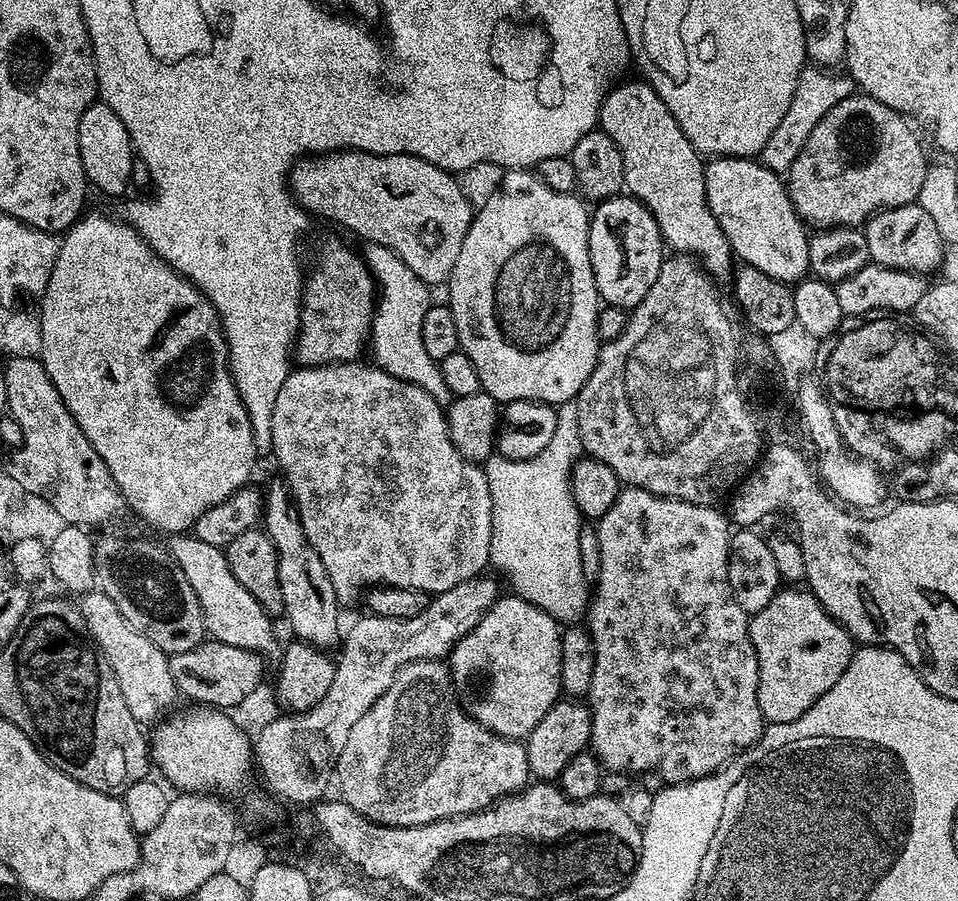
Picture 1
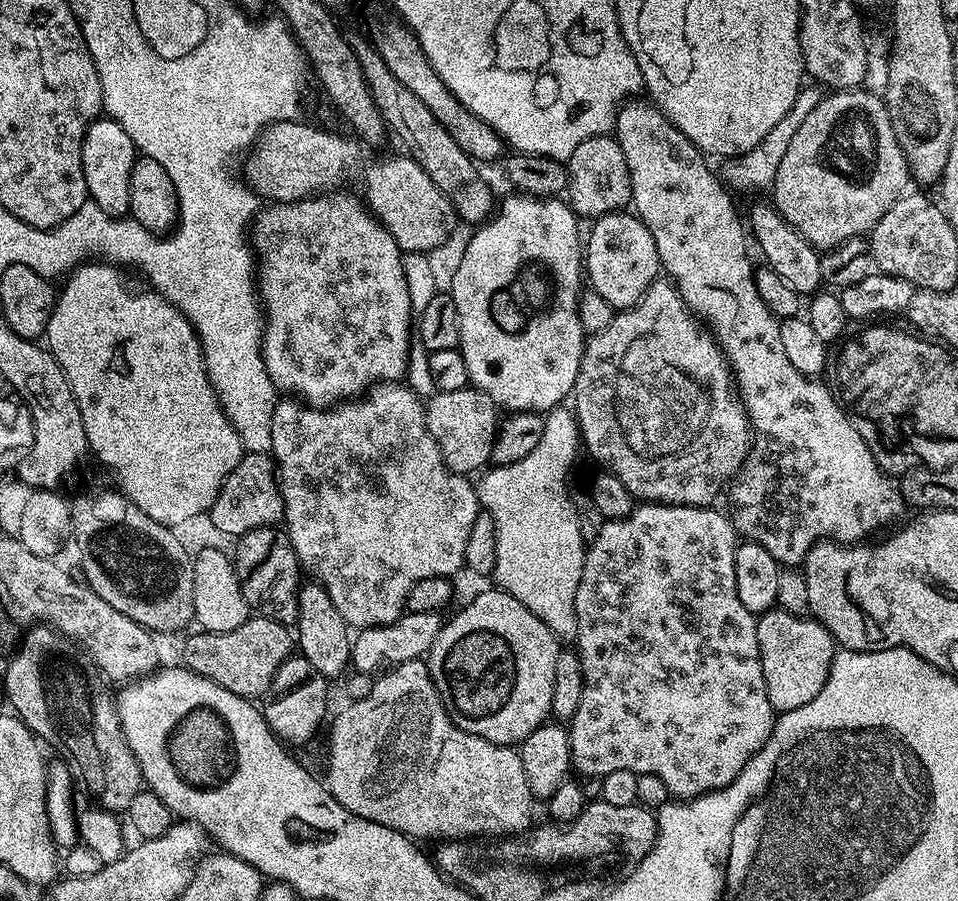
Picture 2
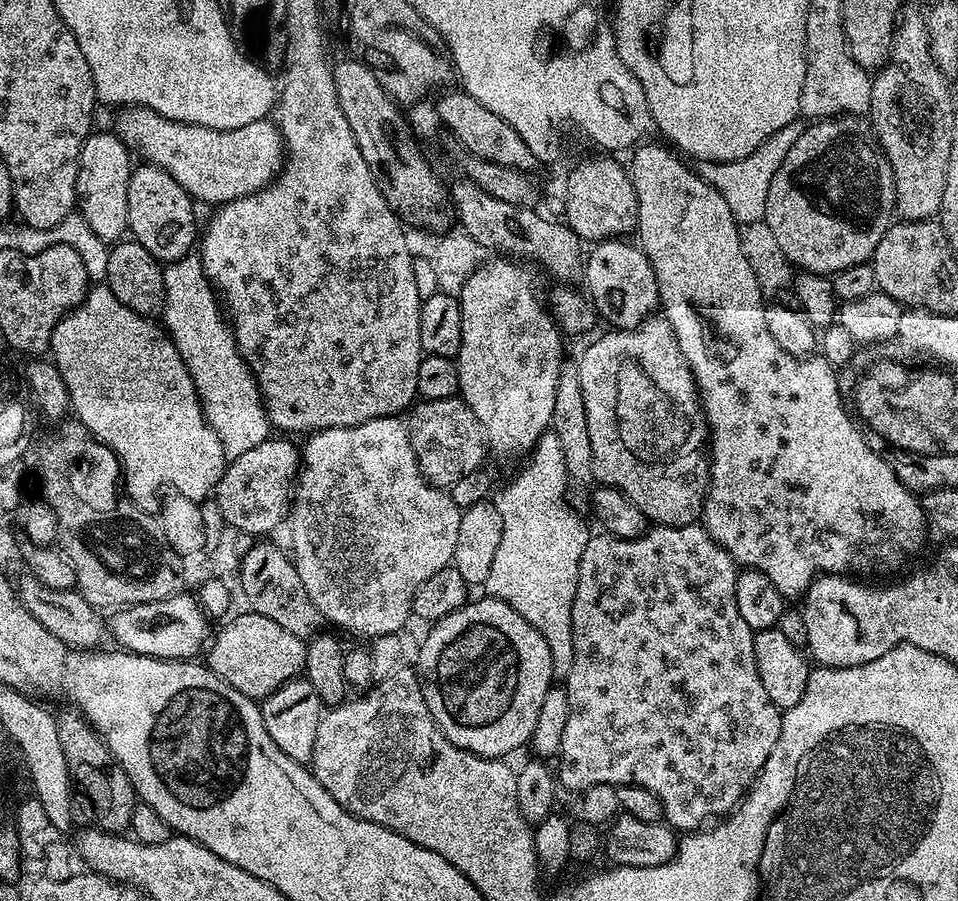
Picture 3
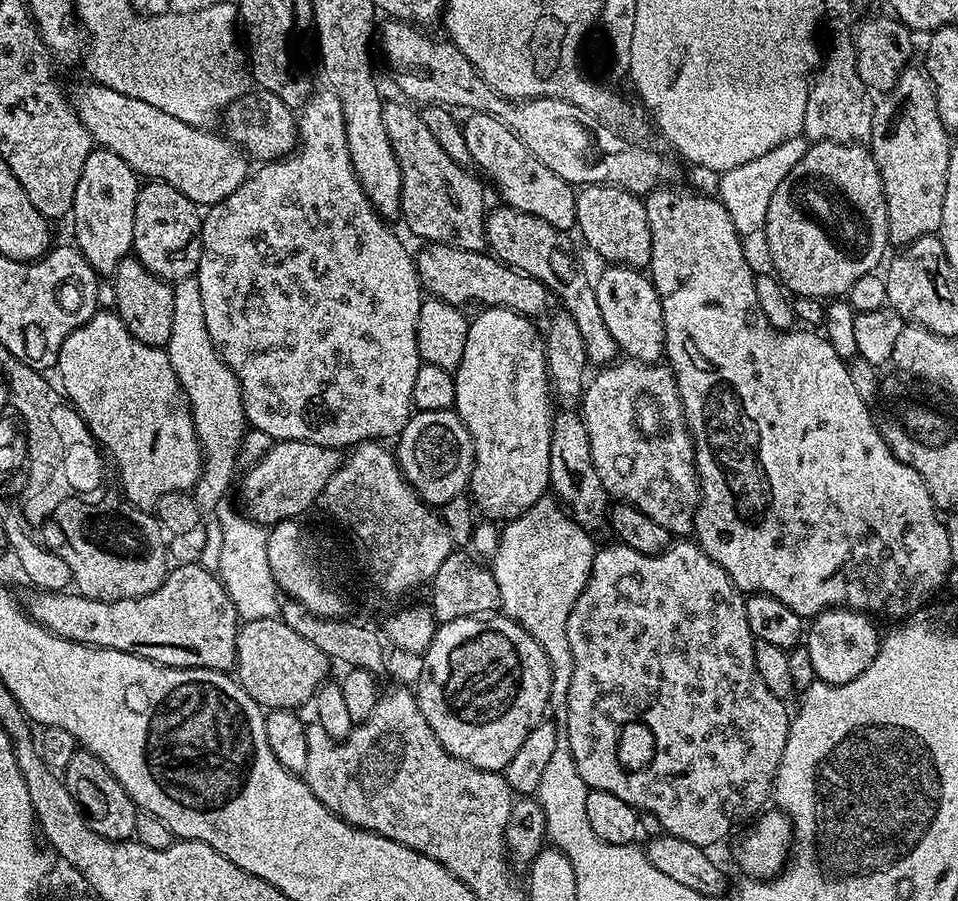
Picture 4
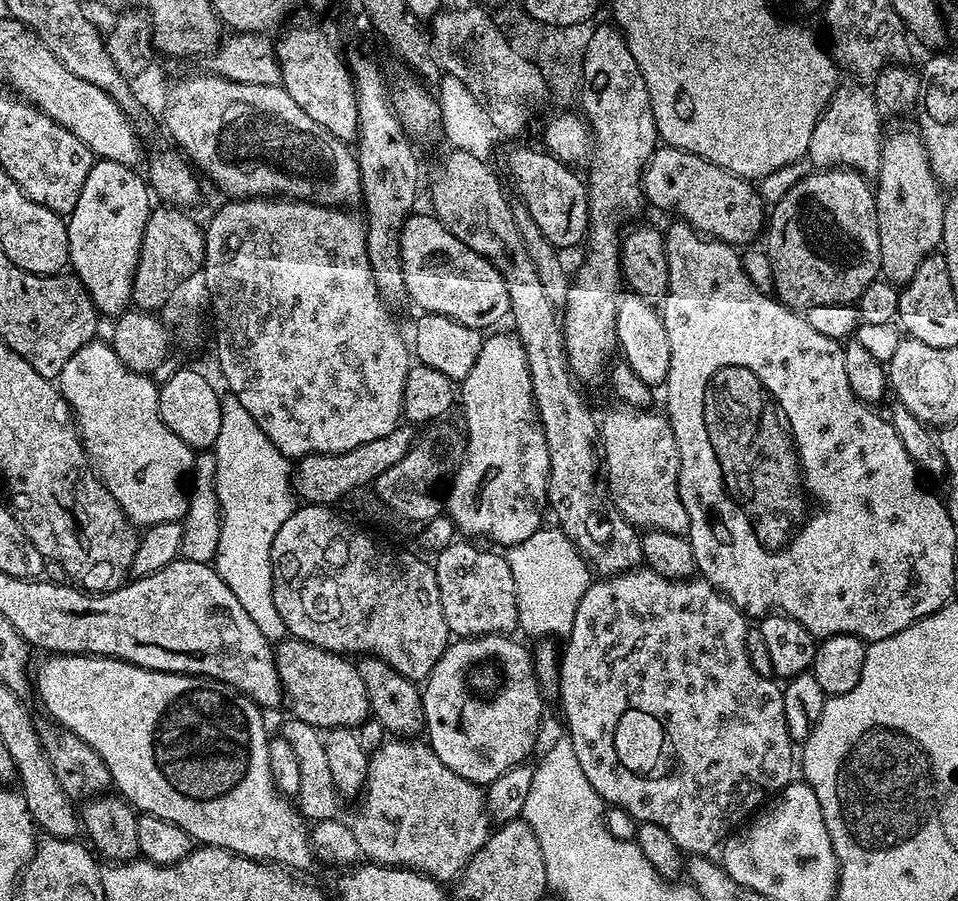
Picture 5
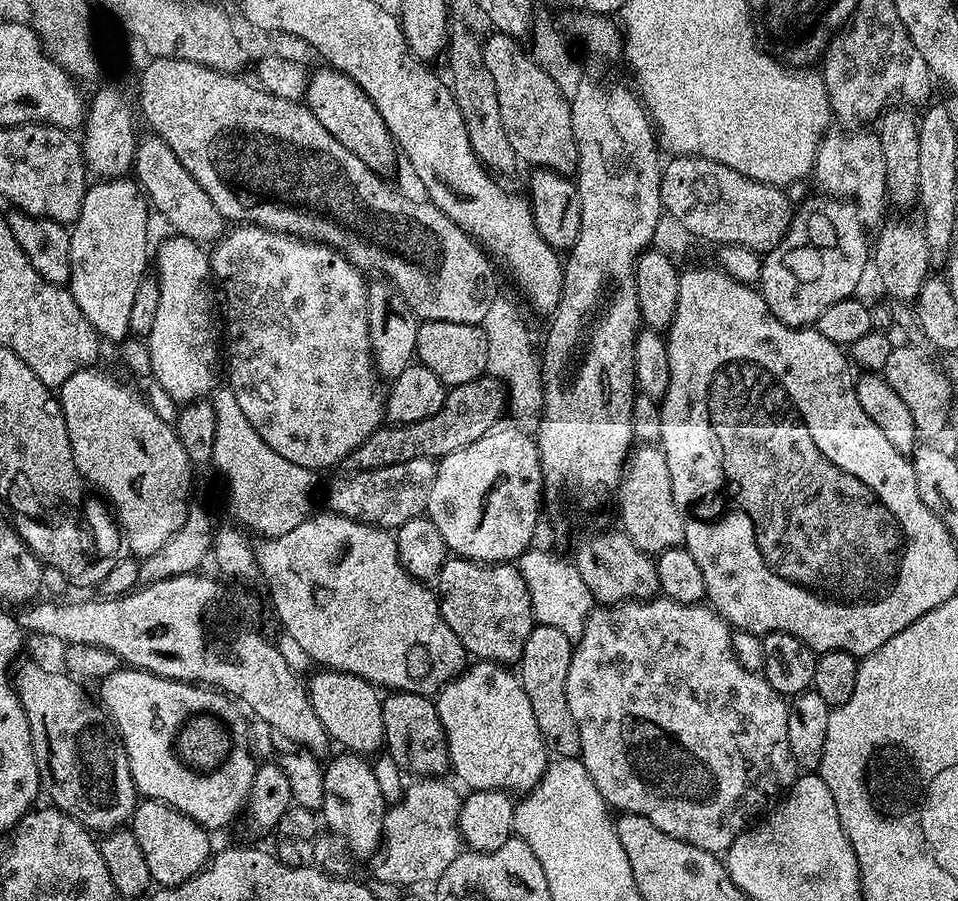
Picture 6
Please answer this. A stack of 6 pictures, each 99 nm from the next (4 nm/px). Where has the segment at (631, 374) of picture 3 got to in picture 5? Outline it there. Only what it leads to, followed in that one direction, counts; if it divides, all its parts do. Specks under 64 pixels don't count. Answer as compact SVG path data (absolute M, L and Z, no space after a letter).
M616 406L613 412L608 412L598 424L598 440L602 445L602 464L606 469L608 492L612 495L614 506L637 529L666 530L670 534L687 536L690 518L686 518L686 510L682 506L682 498L678 494L678 470L680 455L678 442L674 442L674 430L670 426L667 415L656 413L656 410L646 408L629 408Z

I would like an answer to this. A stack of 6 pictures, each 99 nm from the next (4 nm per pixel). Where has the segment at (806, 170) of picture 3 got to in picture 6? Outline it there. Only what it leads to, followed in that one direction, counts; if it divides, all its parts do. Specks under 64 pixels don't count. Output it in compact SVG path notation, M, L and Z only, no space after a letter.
M819 194L809 195L807 198L799 201L798 207L795 209L792 217L792 225L788 228L788 232L782 238L782 242L778 242L776 248L771 248L770 251L763 257L761 266L761 276L758 283L758 291L764 297L766 306L774 314L774 318L778 318L778 322L782 322L791 328L806 328L815 325L816 320L822 314L822 310L826 310L826 306L834 306L834 302L842 302L847 296L856 296L858 290L856 287L860 284L860 279L864 276L864 271L869 271L870 268L870 240L864 237L866 225L860 218L860 211L857 210L855 204L845 202L840 198L829 198L827 195Z

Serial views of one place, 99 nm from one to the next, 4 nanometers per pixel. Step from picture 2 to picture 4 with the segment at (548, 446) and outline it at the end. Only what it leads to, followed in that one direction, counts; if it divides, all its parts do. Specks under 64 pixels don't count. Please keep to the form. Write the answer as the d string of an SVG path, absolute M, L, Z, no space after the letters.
M546 494L538 503L514 520L503 525L502 535L495 555L491 557L492 577L498 582L500 608L503 615L515 624L520 624L542 646L550 662L549 709L567 709L570 694L570 678L574 675L574 654L570 654L570 638L566 638L566 622L570 622L570 610L578 602L578 594L588 584L592 563L598 551L598 544L591 540L589 529L580 527L571 515L551 495Z

